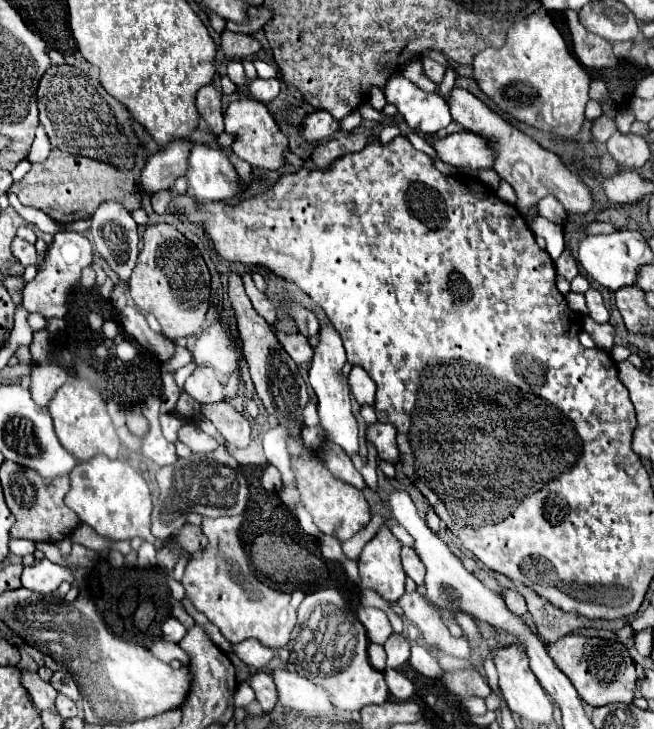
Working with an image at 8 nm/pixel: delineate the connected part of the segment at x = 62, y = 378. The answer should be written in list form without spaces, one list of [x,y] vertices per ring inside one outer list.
[[[48,363],[48,365],[34,365],[30,377],[32,377],[32,385],[30,385],[32,399],[38,405],[48,405],[54,393],[66,383],[68,373],[64,367],[56,363]]]

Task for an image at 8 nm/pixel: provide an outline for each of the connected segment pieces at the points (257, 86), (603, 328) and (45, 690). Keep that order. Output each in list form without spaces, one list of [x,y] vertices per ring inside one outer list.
[[[254,79],[250,83],[250,93],[262,103],[270,103],[280,93],[280,79]]]
[[[584,317],[582,329],[588,331],[588,335],[592,337],[592,341],[596,343],[596,347],[600,347],[604,351],[612,349],[612,345],[614,345],[614,327],[610,323],[600,325],[592,317]]]
[[[24,671],[24,673],[22,673],[22,683],[24,683],[26,691],[30,693],[34,705],[36,705],[40,711],[58,713],[58,711],[56,711],[56,705],[54,705],[58,691],[56,691],[50,683],[42,681],[42,679],[38,677],[38,673],[32,673],[32,671]]]

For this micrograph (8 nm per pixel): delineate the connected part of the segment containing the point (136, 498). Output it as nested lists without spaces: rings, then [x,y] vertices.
[[[96,455],[90,461],[78,463],[70,473],[70,491],[64,503],[78,515],[78,519],[90,525],[98,535],[110,539],[150,539],[150,515],[152,515],[152,493],[142,475],[130,463],[122,459],[108,459]]]

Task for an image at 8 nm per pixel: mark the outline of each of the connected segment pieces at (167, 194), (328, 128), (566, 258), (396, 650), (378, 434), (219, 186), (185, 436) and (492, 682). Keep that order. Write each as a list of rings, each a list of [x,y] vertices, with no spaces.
[[[164,191],[164,193],[154,193],[152,195],[152,209],[156,213],[166,213],[166,207],[172,199],[172,191]]]
[[[316,111],[306,115],[302,123],[302,135],[310,143],[330,139],[340,133],[340,121],[336,121],[328,111]]]
[[[564,251],[564,253],[558,257],[558,261],[554,263],[554,267],[556,267],[556,273],[562,275],[564,279],[568,279],[568,281],[572,281],[572,279],[578,275],[576,259],[570,255],[570,251]]]
[[[392,633],[384,643],[384,649],[388,653],[388,667],[392,669],[398,669],[410,659],[410,641],[402,633]]]
[[[388,423],[368,425],[366,437],[376,445],[378,457],[390,463],[398,461],[398,445],[396,445],[396,427]]]
[[[194,143],[188,157],[188,193],[196,201],[222,201],[238,193],[240,177],[220,149]]]
[[[186,423],[186,425],[180,429],[178,439],[180,439],[182,443],[186,443],[186,445],[188,445],[194,453],[198,453],[198,455],[212,453],[212,451],[216,451],[216,449],[220,447],[220,443],[218,443],[212,435],[204,433],[204,431],[202,431],[198,425],[194,425],[194,423]]]
[[[489,654],[484,662],[485,675],[488,680],[488,685],[492,690],[497,689],[498,686],[498,675],[493,663],[492,657]]]

